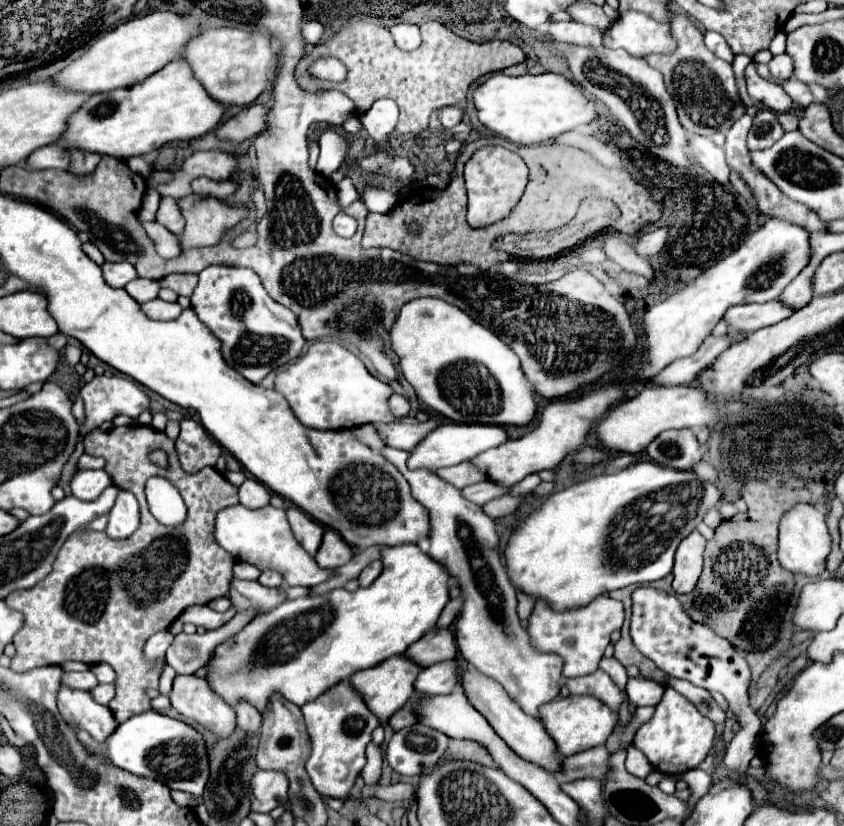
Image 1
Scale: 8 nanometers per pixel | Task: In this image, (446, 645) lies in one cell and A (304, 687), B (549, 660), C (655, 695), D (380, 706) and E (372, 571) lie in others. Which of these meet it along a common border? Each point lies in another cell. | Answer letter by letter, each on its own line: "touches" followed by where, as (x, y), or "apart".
A: touches (417, 639)
B: touches (454, 639)
C: apart
D: touches (412, 661)
E: apart

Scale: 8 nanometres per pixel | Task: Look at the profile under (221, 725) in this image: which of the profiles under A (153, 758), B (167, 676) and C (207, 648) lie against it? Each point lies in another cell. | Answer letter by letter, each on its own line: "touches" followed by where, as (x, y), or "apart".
A: touches (186, 721)
B: touches (172, 684)
C: touches (186, 674)

